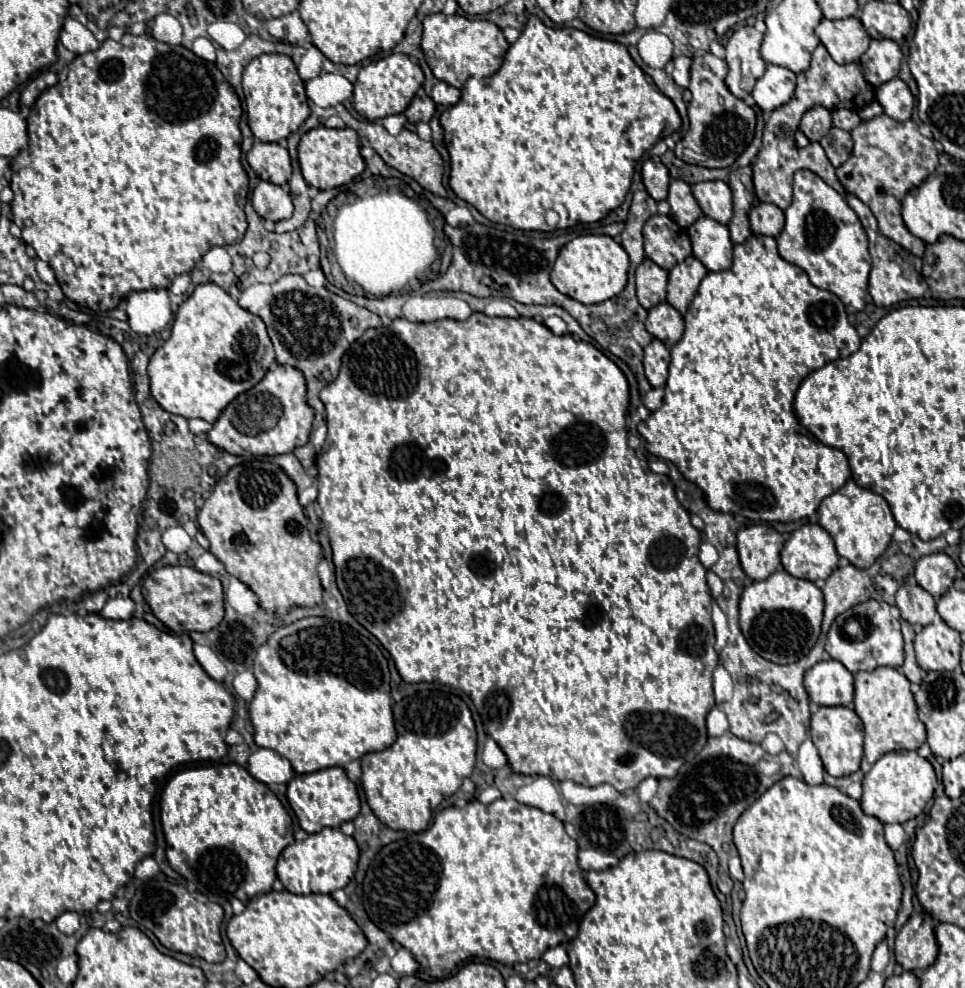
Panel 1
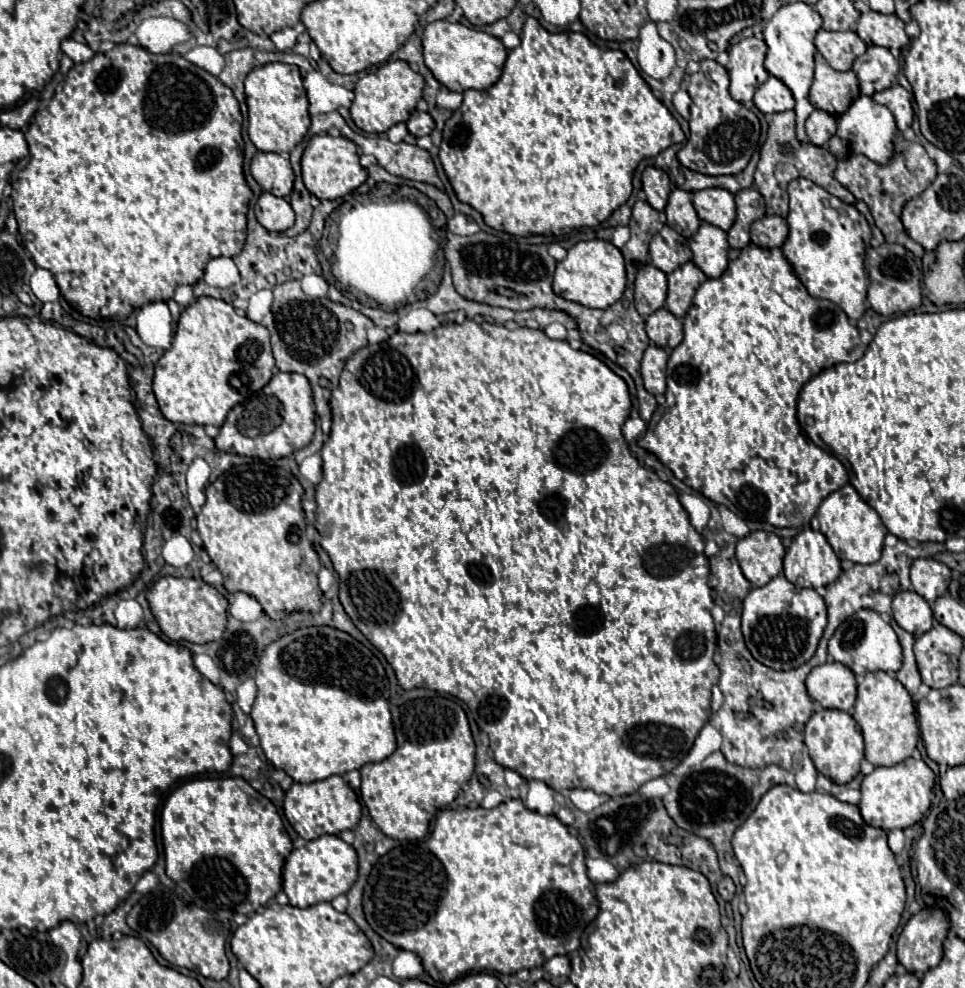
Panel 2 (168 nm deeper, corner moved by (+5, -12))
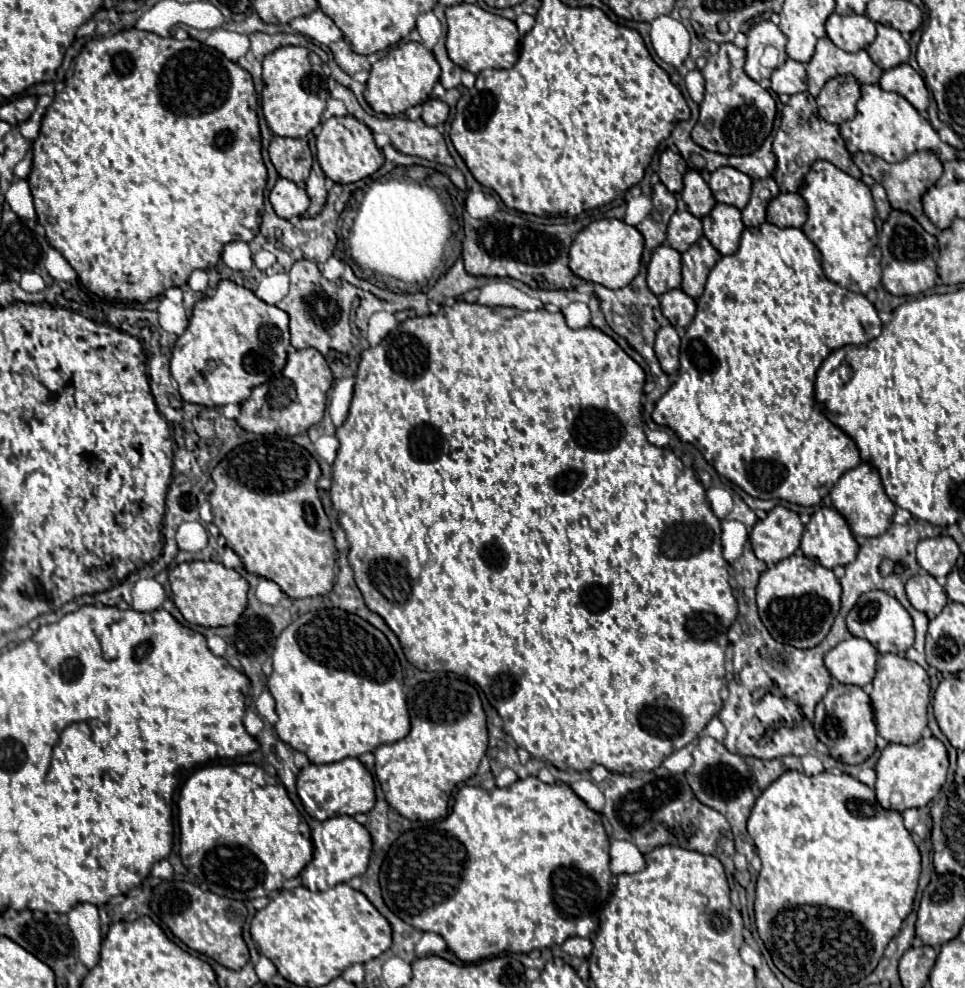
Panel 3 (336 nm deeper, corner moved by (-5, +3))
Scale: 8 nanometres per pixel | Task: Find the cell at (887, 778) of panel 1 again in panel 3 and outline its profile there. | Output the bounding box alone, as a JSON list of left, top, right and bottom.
[876,737,948,813]

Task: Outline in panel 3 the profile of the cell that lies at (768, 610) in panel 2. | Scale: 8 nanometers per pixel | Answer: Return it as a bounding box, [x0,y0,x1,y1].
[756,553,840,649]

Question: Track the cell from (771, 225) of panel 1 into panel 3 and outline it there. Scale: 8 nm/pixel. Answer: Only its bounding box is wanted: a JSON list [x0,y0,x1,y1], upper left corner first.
[766,193,808,227]

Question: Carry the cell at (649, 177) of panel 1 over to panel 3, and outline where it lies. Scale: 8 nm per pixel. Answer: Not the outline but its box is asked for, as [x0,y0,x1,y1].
[658,149,688,193]

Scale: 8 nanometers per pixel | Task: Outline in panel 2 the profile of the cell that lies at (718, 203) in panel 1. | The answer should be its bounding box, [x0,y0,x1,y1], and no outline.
[692,188,736,232]

